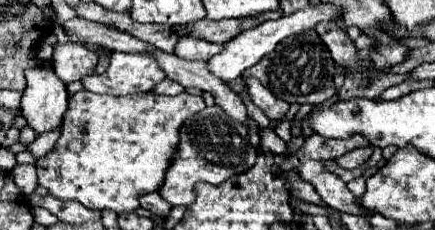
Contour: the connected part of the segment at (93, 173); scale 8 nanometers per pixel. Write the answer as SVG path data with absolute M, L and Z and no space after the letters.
M75 93L69 99L57 145L37 161L39 185L57 199L73 199L89 209L131 213L139 207L141 195L163 185L165 171L177 153L181 125L205 107L202 96L189 93L173 97L155 93L135 93L131 97Z

